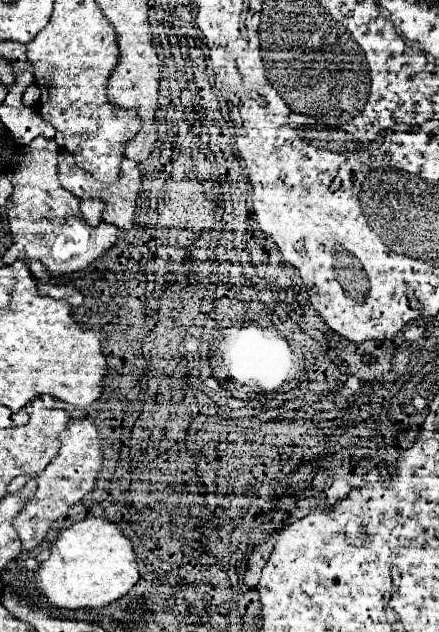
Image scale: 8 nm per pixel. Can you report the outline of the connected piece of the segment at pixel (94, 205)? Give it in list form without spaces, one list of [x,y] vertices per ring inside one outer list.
[[[86,199],[80,203],[80,211],[90,225],[98,225],[102,221],[102,209],[104,209],[102,201],[96,199]]]

